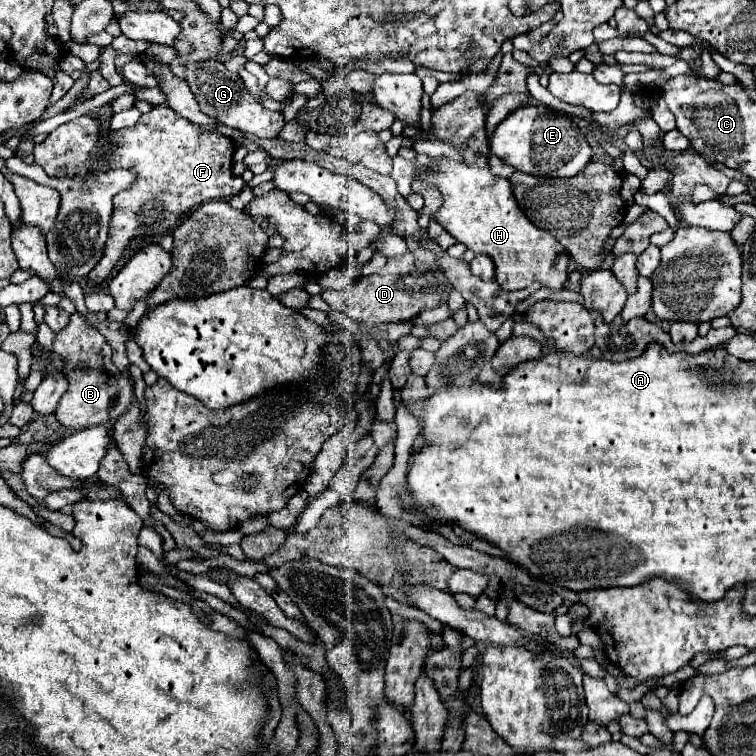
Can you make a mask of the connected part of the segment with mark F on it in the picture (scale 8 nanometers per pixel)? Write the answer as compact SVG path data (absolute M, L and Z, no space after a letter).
M165 104L151 108L133 128L111 132L109 140L113 144L113 154L103 154L103 168L133 168L137 170L137 180L131 190L115 196L105 252L89 274L89 280L95 284L101 284L109 276L131 238L159 238L165 230L177 226L179 218L193 208L203 202L235 196L245 186L243 178L231 172L235 152L233 140L217 132L201 130Z

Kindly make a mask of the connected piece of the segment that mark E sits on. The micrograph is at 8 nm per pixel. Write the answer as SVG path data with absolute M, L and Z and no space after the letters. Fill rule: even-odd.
M519 106L517 110L513 110L505 120L501 120L493 132L493 136L489 138L489 146L491 152L501 158L505 164L513 166L519 172L525 174L535 174L535 176L575 176L579 174L589 162L591 162L591 146L585 138L585 134L579 130L579 126L565 114L559 112L551 112L545 106Z

